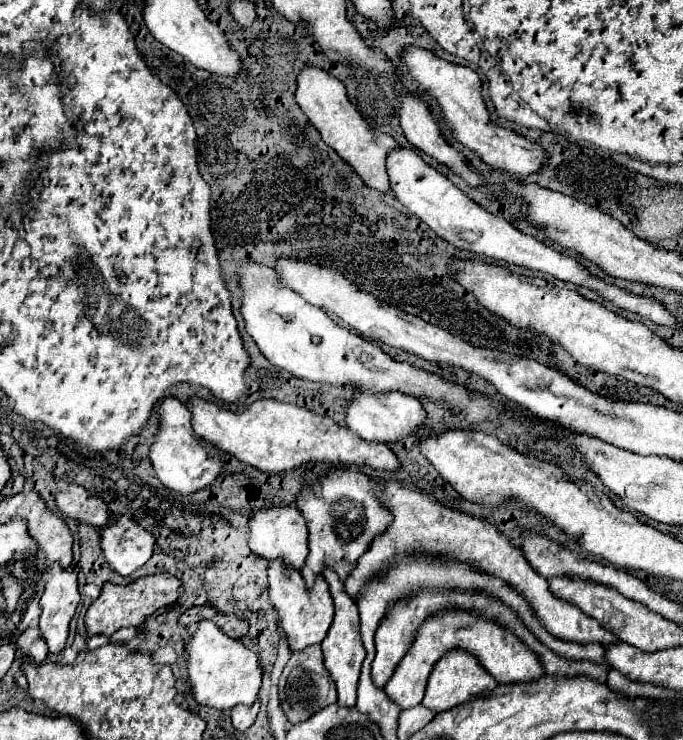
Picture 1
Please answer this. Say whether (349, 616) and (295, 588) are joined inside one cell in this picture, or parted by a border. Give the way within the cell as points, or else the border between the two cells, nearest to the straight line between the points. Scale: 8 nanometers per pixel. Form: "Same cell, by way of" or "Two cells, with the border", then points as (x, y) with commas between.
Two cells, with the border (321, 644), (333, 624), (334, 617), (334, 603), (327, 580), (322, 576)

